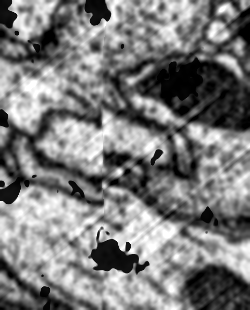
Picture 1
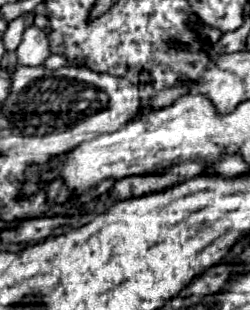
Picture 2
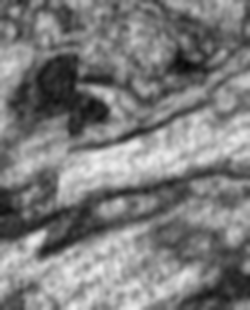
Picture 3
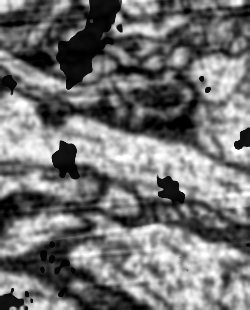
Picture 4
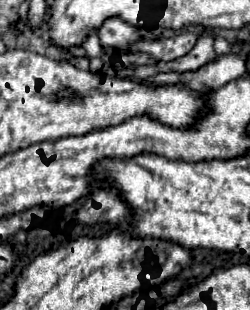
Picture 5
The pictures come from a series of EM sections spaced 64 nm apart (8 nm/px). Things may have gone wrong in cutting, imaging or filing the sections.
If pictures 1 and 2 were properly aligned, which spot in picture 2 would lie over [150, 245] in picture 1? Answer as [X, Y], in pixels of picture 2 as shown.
[100, 256]

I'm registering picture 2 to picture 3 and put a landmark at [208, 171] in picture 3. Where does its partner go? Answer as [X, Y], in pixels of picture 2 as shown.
[218, 158]

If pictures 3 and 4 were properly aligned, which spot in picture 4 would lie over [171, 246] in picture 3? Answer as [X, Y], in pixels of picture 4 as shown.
[61, 230]

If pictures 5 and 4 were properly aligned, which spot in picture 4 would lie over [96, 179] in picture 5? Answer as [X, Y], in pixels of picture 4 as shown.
[139, 183]

